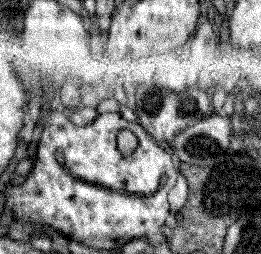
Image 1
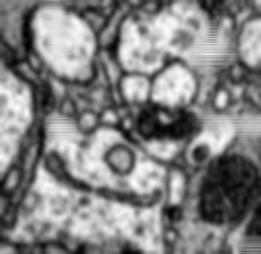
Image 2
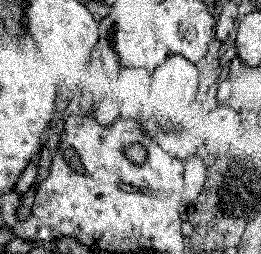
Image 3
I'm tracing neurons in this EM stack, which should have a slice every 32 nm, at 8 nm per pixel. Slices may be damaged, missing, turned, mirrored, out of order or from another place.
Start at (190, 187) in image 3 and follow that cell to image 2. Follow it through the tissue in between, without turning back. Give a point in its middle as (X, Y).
(177, 185)

